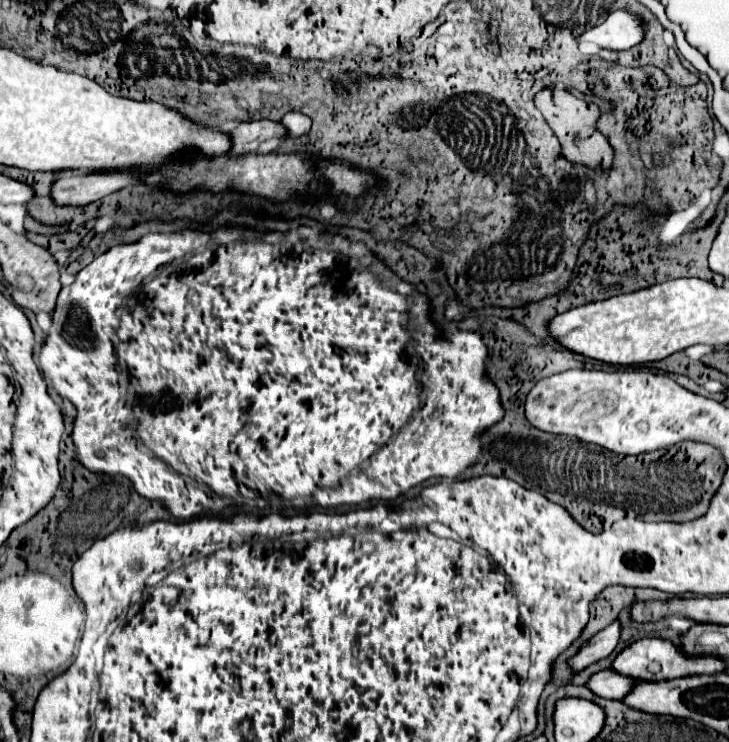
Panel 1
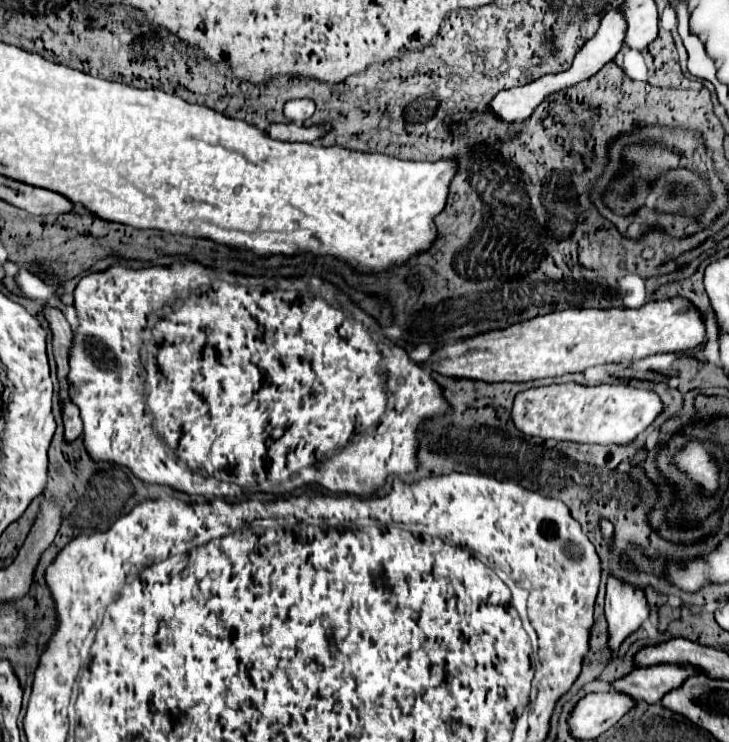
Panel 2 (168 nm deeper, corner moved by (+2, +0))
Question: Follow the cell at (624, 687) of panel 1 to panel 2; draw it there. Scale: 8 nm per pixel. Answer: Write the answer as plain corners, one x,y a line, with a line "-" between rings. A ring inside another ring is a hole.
654,665
644,669
634,669
632,673
612,681
616,693
624,693
632,699
644,699
648,703
658,703
670,689
682,685
690,675
698,673
696,669
682,669
678,665

